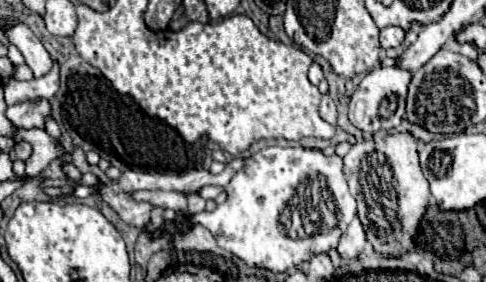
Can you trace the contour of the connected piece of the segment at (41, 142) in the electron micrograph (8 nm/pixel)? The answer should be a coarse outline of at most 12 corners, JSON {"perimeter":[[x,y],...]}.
{"perimeter":[[18,129],[16,141],[32,143],[26,175],[36,177],[66,149],[44,129]]}

